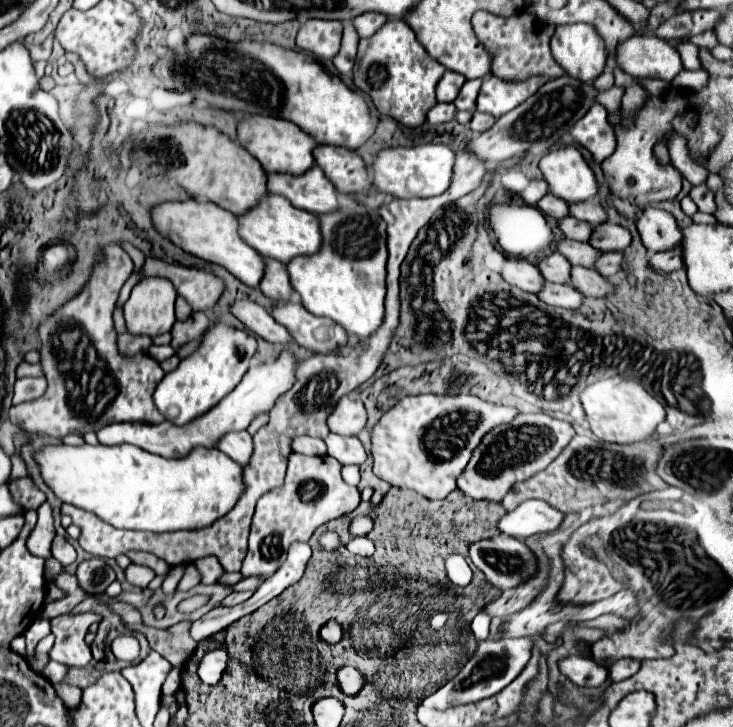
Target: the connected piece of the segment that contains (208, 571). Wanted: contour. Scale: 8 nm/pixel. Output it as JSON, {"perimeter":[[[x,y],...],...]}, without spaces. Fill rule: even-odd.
{"perimeter":[[[205,556],[205,558],[199,558],[193,562],[197,566],[197,570],[201,572],[201,582],[203,584],[213,584],[225,570],[223,566],[219,564],[219,560],[215,556]]]}

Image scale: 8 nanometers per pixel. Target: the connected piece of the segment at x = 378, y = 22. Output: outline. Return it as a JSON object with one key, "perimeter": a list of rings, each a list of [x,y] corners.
{"perimeter":[[[367,12],[367,14],[361,14],[353,20],[353,26],[359,34],[359,38],[369,38],[373,36],[383,24],[387,22],[387,16],[381,16],[379,12]]]}

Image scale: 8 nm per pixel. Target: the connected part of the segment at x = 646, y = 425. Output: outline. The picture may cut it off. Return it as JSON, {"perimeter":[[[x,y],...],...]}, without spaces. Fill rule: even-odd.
{"perimeter":[[[611,376],[589,384],[581,392],[581,404],[591,432],[603,442],[631,444],[649,438],[657,424],[665,420],[665,410],[657,398],[653,398],[641,382],[623,376]]]}

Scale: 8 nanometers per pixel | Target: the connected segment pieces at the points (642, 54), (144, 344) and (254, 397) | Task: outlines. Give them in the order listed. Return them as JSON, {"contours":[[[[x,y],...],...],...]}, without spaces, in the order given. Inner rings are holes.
{"contours":[[[[631,36],[617,48],[617,64],[635,78],[661,78],[665,82],[685,70],[677,48],[657,36]]],[[[129,332],[121,334],[121,342],[119,342],[119,350],[123,356],[135,356],[137,352],[147,352],[151,348],[151,338],[147,336],[133,336]]],[[[283,350],[281,356],[273,364],[259,364],[251,366],[243,380],[237,384],[225,400],[221,400],[215,408],[211,408],[205,416],[199,416],[197,420],[185,424],[185,426],[175,426],[169,424],[167,420],[161,424],[141,424],[141,422],[123,422],[123,424],[109,424],[97,432],[97,438],[101,444],[133,444],[139,446],[151,454],[161,454],[165,458],[183,458],[187,456],[193,448],[197,446],[215,446],[217,440],[225,432],[233,430],[245,430],[249,422],[253,420],[255,414],[259,412],[269,412],[269,406],[273,406],[273,400],[281,396],[291,384],[293,384],[293,368],[295,368],[295,358],[291,352]]]]}

